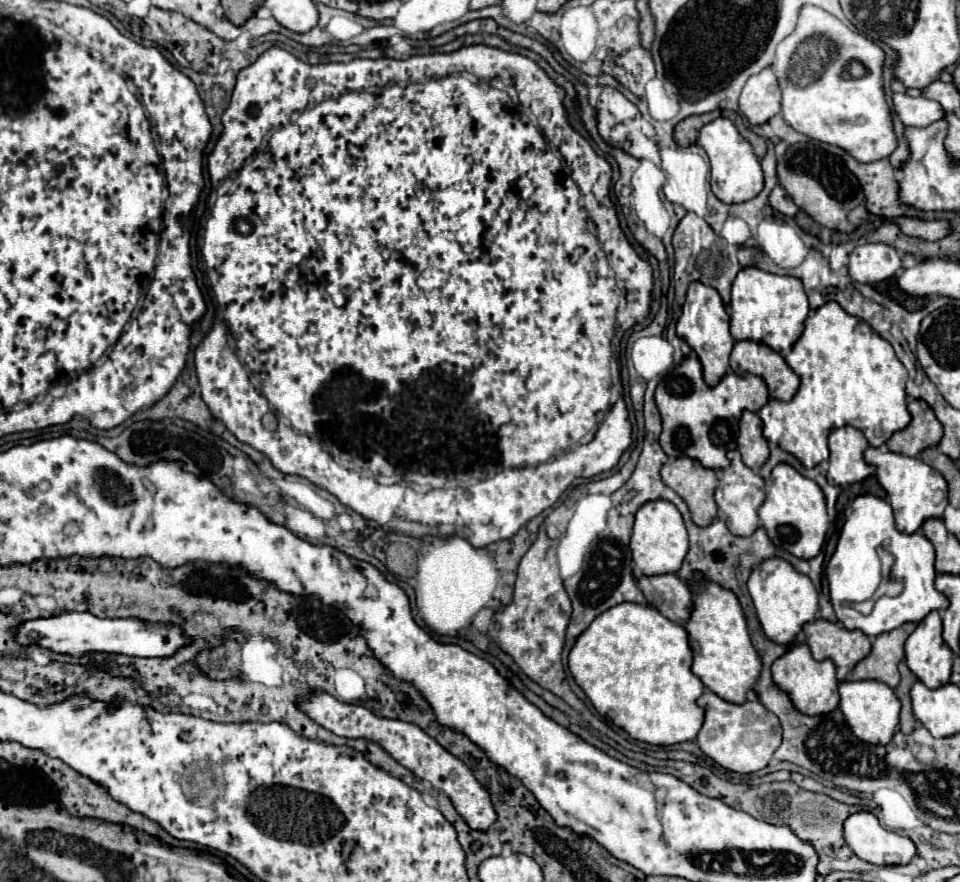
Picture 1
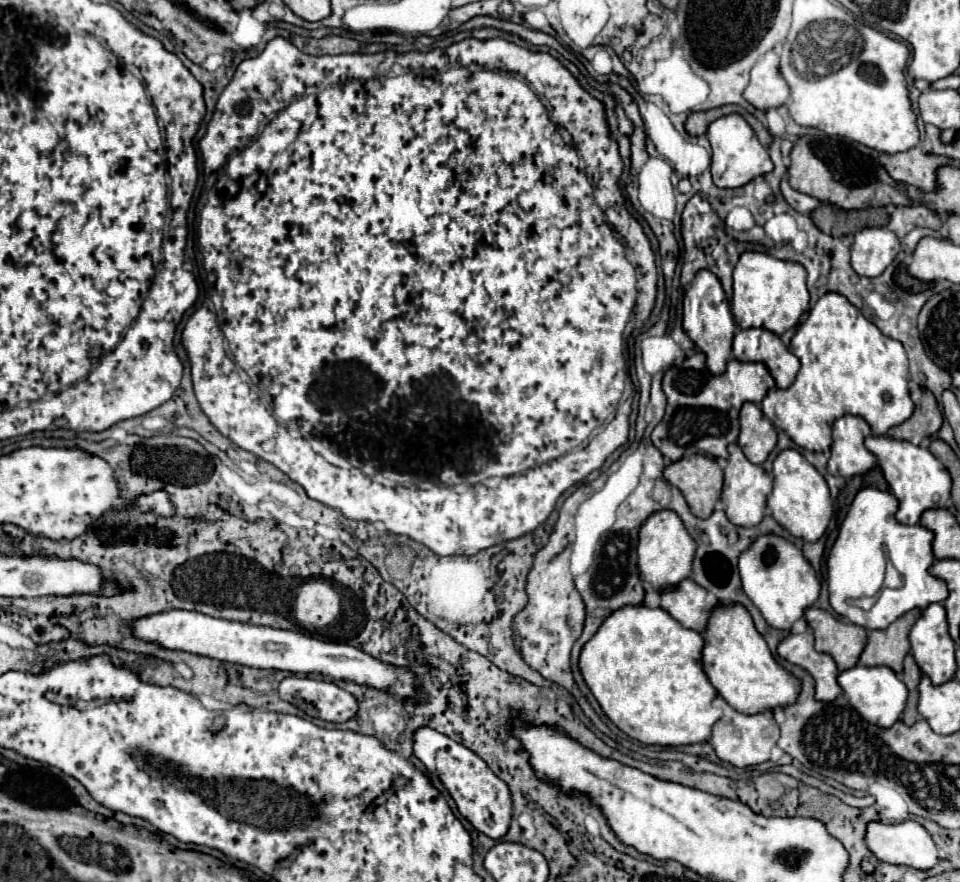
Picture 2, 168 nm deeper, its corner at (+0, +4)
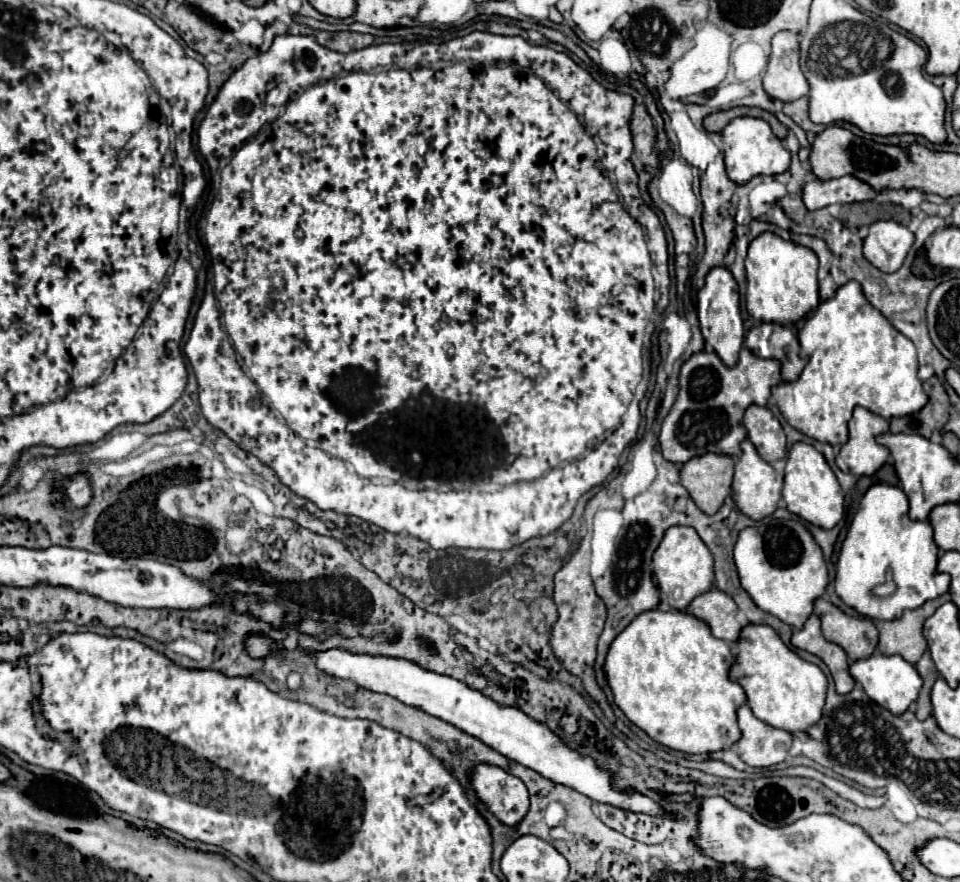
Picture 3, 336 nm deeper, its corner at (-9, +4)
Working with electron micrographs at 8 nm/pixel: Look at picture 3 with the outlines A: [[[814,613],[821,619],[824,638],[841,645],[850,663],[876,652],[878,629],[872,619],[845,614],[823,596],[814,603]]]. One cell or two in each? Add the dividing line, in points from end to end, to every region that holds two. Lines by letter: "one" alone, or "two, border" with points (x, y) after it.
A: one

